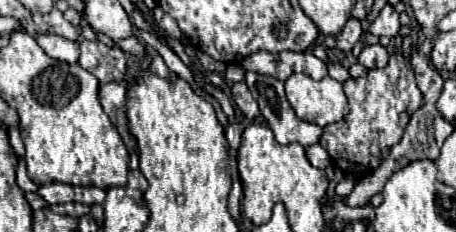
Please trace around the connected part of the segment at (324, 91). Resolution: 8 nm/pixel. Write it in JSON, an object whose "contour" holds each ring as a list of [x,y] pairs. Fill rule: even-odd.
{"contour":[[[293,74],[285,82],[285,92],[297,118],[317,126],[339,122],[349,112],[347,96],[341,82],[329,76],[311,80],[305,74]]]}

